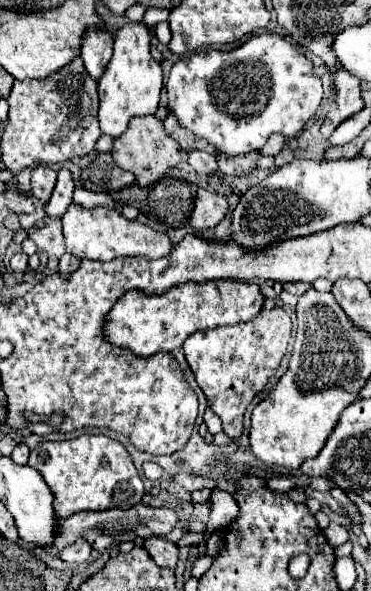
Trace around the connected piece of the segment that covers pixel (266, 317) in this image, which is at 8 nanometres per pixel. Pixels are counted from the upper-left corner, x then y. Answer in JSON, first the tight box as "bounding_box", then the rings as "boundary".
{"bounding_box":[182,303,290,439],"boundary":[[[282,303],[274,309],[262,309],[252,321],[198,331],[182,345],[186,361],[196,377],[198,387],[204,391],[208,405],[222,419],[224,433],[232,439],[242,433],[242,415],[252,399],[264,391],[268,381],[276,375],[280,361],[290,341],[290,315]]]}

